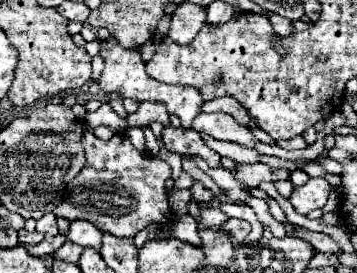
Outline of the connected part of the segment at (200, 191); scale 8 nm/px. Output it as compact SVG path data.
M196 181L196 183L190 187L190 193L192 193L192 199L194 199L194 201L200 201L200 203L208 203L208 201L212 199L212 193L210 193L200 181Z

